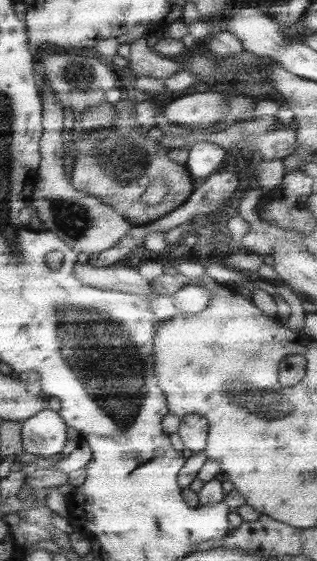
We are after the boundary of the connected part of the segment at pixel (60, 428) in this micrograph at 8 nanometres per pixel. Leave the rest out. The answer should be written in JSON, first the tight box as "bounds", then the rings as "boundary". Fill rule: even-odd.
{"bounds":[23,410,69,464],"boundary":[[[43,410],[23,424],[23,450],[35,454],[43,464],[57,460],[67,448],[69,426],[61,418],[61,412]]]}

